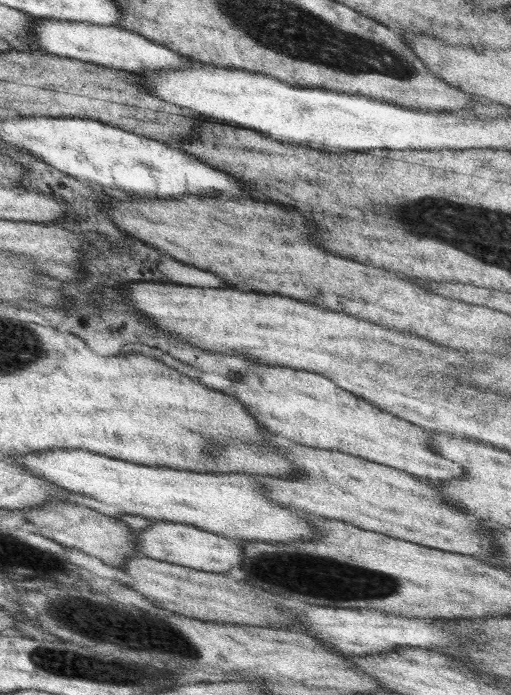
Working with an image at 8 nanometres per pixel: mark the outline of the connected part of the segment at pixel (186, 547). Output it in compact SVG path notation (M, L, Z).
M157 521L147 527L143 532L136 533L136 551L140 555L159 561L179 564L191 569L206 572L228 572L238 568L244 560L242 544L230 537L214 532L207 532L190 524Z

